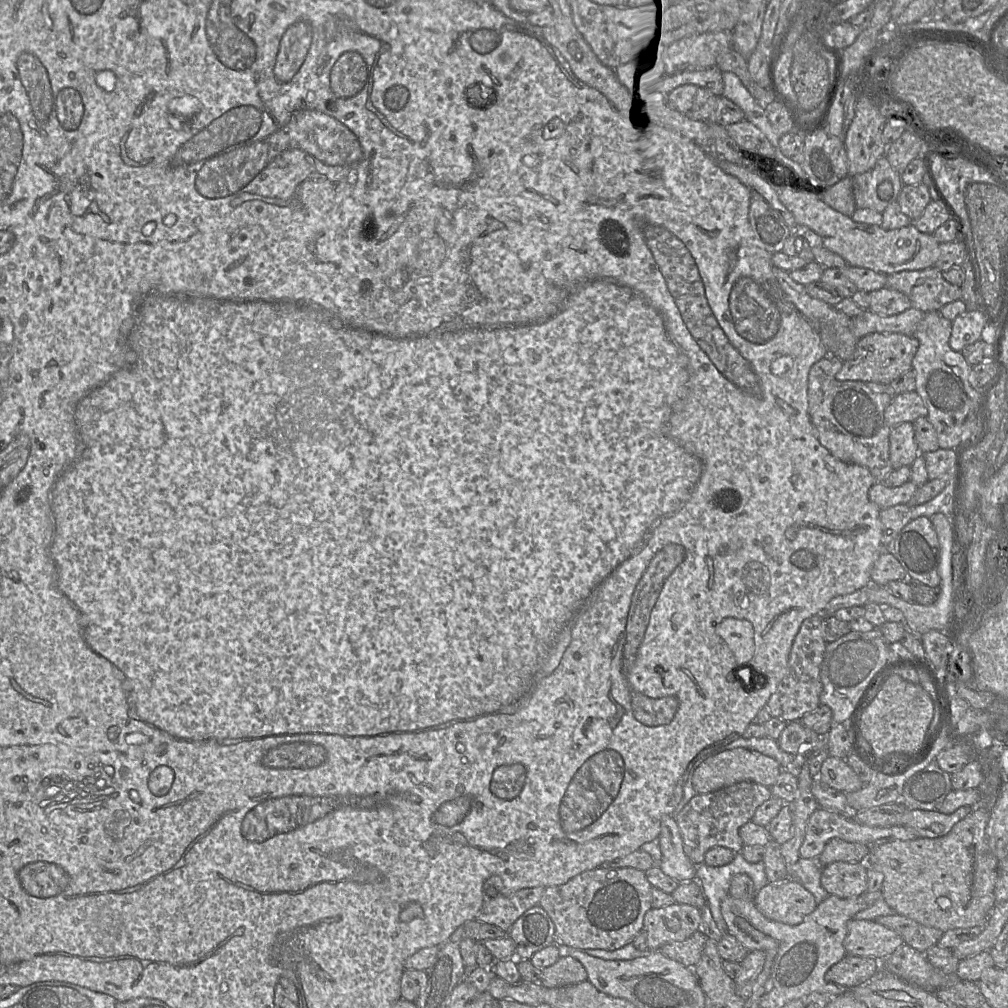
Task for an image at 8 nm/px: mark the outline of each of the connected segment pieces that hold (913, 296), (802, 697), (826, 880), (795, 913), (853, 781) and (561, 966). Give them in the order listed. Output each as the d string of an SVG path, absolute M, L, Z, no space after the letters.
M934 266L922 270L901 271L887 275L885 287L902 292L911 301L912 308L924 313L939 311L944 305L962 299L961 288L948 283L943 278L942 272Z
M817 614L802 622L792 644L786 674L766 705L772 717L785 722L800 720L806 713L820 705L822 691L820 668L827 644L824 639L824 617L824 614Z
M833 862L822 868L821 886L840 898L859 896L867 891L867 864Z
M791 878L768 883L756 893L754 902L766 918L788 925L801 923L817 906L814 896L803 884Z
M829 756L818 774L820 782L844 793L860 790L864 784L845 759Z
M570 955L559 957L558 960L551 966L544 968L541 971L540 983L546 988L559 988L577 984L587 980L587 972L584 966Z

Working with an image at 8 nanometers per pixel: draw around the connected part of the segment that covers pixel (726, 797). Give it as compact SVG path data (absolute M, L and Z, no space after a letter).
M742 781L714 792L696 794L676 816L686 855L694 865L704 862L705 853L714 846L741 852L744 843L739 828L751 821L756 809L772 796L770 788L751 781Z

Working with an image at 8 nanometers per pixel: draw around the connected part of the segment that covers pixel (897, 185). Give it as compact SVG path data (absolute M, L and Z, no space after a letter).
M884 155L871 170L853 176L852 185L856 208L882 213L889 204L897 201L903 183L900 173Z

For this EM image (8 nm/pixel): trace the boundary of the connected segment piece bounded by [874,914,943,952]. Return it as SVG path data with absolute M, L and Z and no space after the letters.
M900 914L881 916L874 921L898 933L905 944L919 952L925 952L930 947L937 945L943 934L937 928L924 926Z

